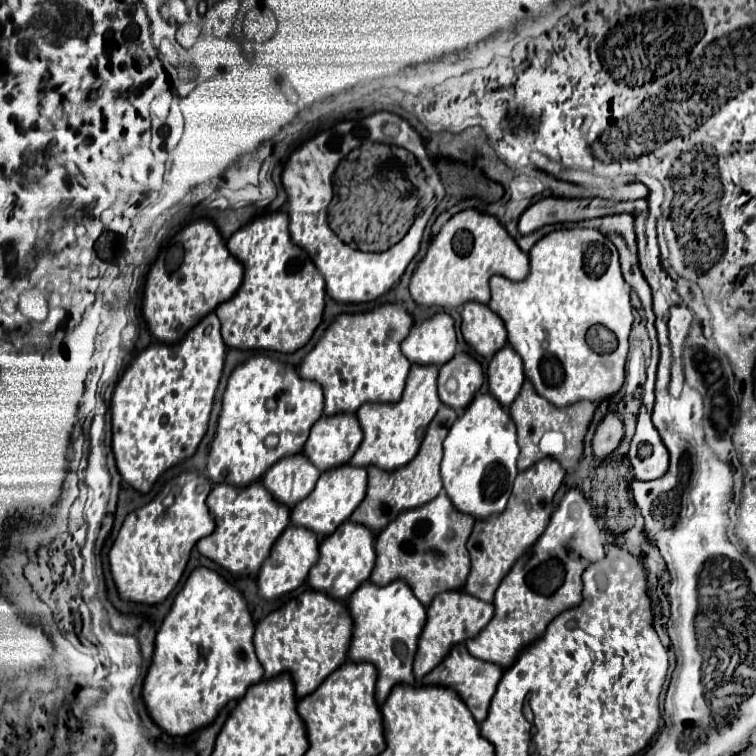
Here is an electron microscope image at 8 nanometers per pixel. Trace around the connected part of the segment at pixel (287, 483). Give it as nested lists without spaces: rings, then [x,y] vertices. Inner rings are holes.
[[[293,454],[277,460],[263,476],[263,486],[285,506],[293,508],[311,494],[321,472],[305,454]]]

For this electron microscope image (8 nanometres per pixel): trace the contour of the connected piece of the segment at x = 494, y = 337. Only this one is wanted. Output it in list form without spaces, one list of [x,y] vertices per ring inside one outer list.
[[[467,302],[461,318],[461,334],[479,356],[491,356],[507,344],[505,322],[487,304]]]

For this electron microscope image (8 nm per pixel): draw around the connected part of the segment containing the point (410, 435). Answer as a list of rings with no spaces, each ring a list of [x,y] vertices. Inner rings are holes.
[[[413,364],[407,378],[407,386],[399,402],[363,404],[357,410],[357,420],[363,428],[363,442],[359,450],[353,454],[353,458],[349,460],[353,466],[365,468],[369,464],[375,464],[383,470],[395,470],[405,466],[417,454],[429,422],[433,420],[435,412],[441,406],[441,400],[437,396],[437,372],[439,372],[437,364],[429,364],[429,366]]]

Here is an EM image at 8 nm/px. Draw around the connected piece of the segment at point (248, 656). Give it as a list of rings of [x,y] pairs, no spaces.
[[[205,566],[195,568],[175,596],[171,612],[157,630],[153,664],[143,684],[143,698],[151,718],[171,736],[185,736],[201,726],[211,724],[217,712],[229,700],[239,700],[251,684],[263,678],[263,666],[253,650],[253,632],[255,622],[247,608],[245,596],[215,570]]]

